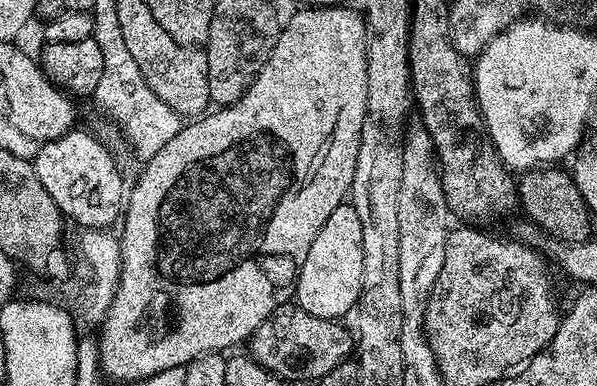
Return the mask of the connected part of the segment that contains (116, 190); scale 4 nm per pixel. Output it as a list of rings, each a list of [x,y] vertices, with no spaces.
[[[75,127],[60,139],[52,139],[40,147],[32,164],[44,191],[52,195],[63,218],[79,221],[82,227],[106,229],[124,213],[124,185],[114,157],[81,127]]]

